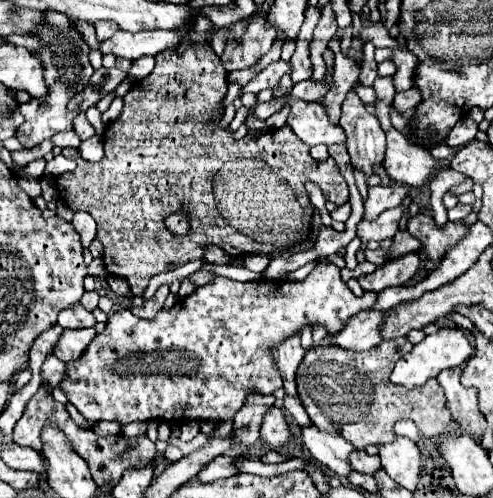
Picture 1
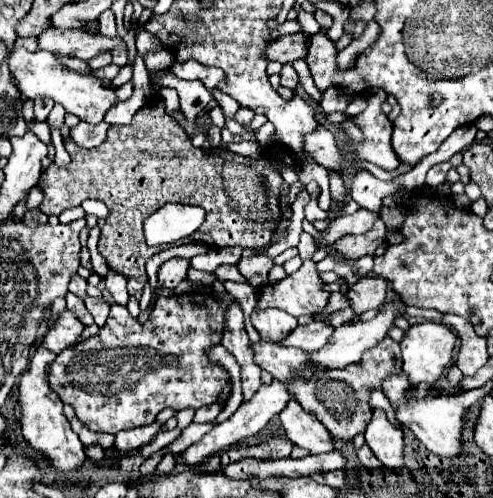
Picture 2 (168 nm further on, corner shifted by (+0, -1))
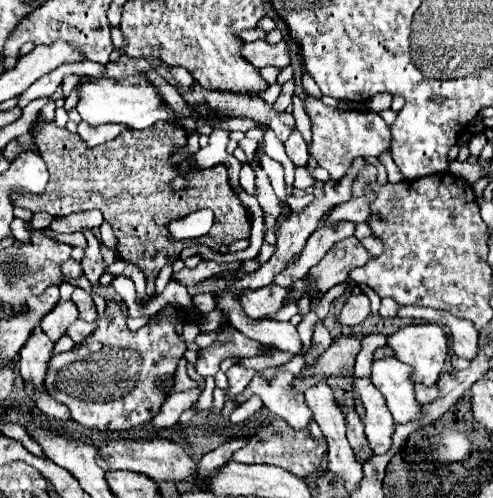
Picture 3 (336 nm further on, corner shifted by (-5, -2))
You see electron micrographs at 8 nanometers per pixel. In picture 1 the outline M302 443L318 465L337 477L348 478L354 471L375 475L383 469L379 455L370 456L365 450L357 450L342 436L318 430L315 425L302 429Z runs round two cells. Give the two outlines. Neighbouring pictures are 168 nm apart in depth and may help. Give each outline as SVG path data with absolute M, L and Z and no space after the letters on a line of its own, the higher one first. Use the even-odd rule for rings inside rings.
M312 425L310 428L302 429L302 443L312 459L331 475L348 478L354 472L350 455L356 448L342 436L333 436Z
M355 450L350 455L351 468L363 474L375 475L383 469L379 455L370 456L365 450Z

